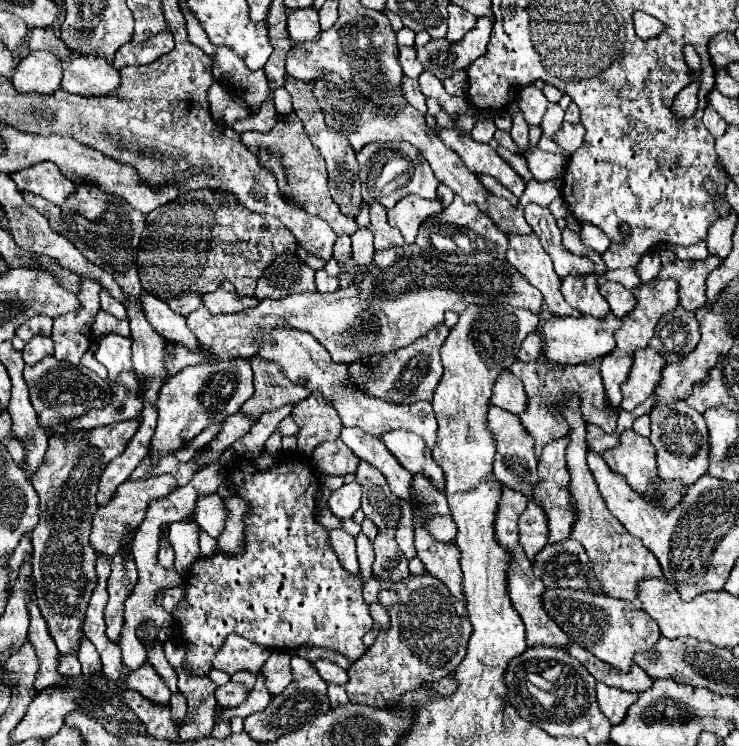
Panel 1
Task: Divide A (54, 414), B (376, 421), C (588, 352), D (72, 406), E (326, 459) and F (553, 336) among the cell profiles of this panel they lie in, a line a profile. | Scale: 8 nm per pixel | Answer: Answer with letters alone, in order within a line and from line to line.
A D
B
C F
E

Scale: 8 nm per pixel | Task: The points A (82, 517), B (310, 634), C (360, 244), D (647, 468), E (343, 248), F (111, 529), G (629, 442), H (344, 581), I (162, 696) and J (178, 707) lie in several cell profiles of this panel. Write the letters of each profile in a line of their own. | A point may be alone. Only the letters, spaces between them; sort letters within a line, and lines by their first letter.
A
B H
C
D G
E
F
I
J

